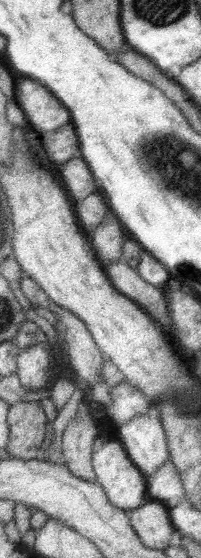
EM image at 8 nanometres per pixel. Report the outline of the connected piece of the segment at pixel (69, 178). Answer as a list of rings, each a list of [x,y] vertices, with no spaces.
[[[73,158],[67,164],[63,164],[61,178],[63,178],[63,184],[65,184],[73,202],[81,202],[89,194],[99,192],[95,186],[95,178],[93,178],[89,166],[85,164],[85,160]]]

